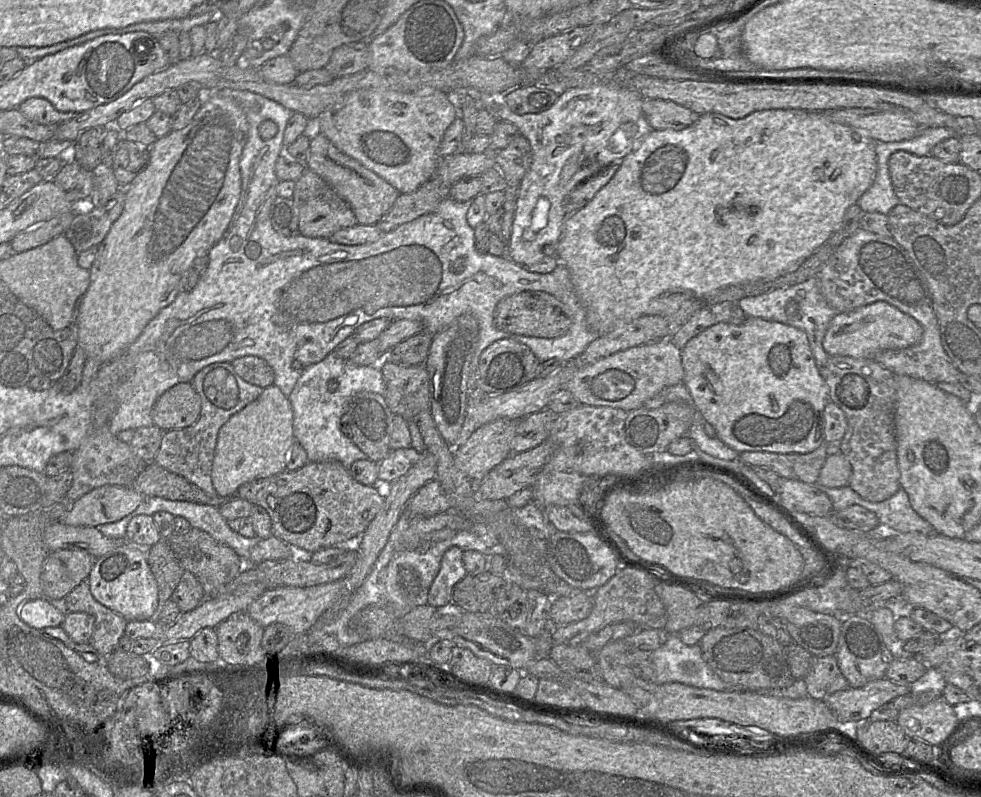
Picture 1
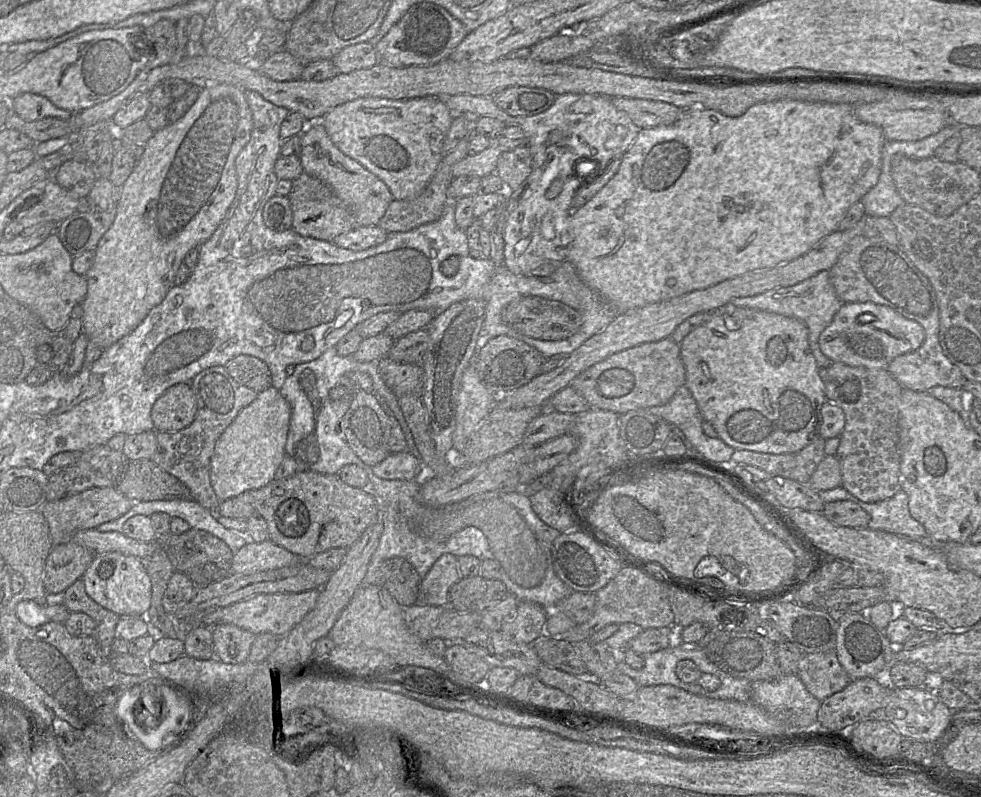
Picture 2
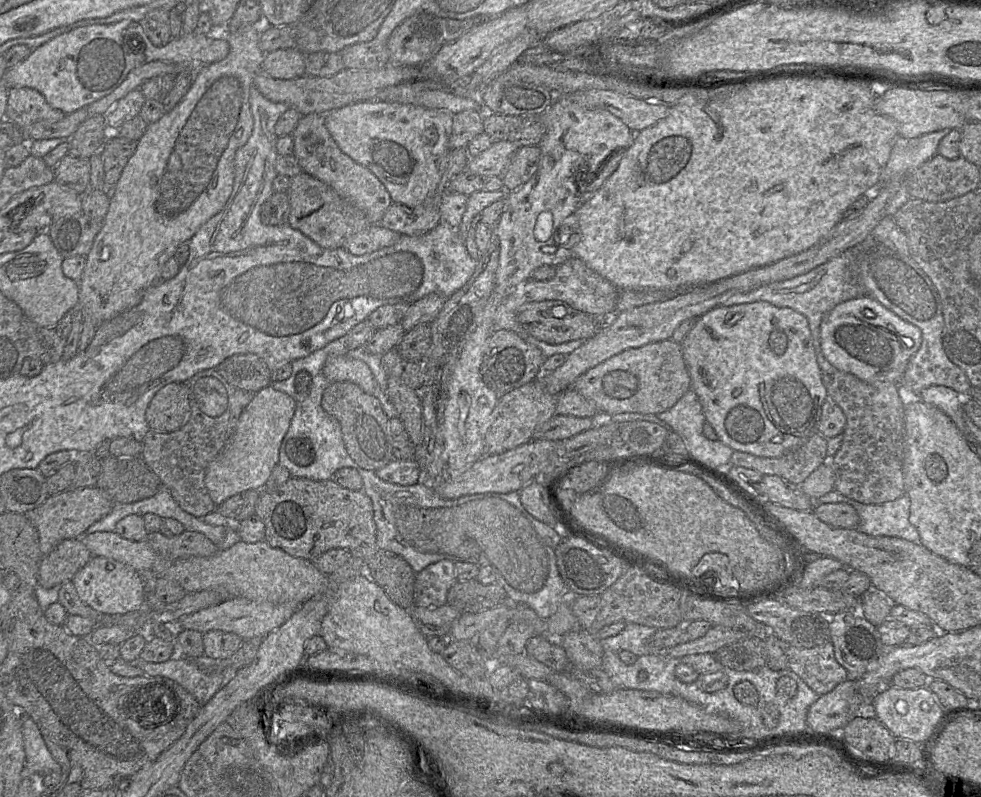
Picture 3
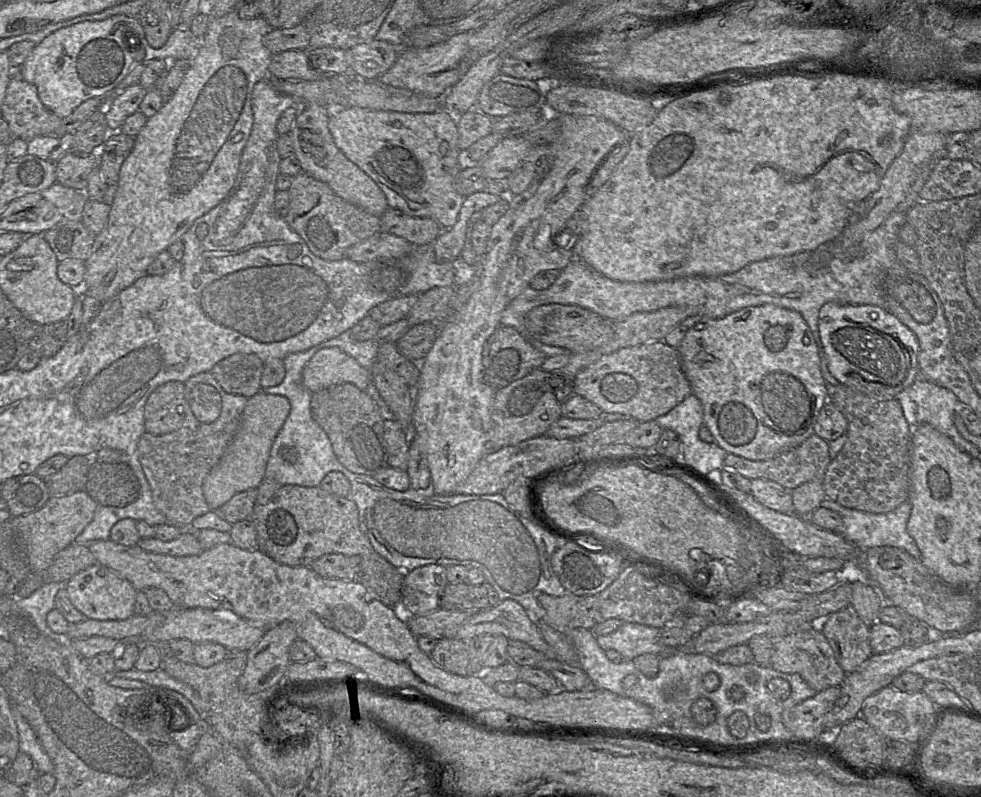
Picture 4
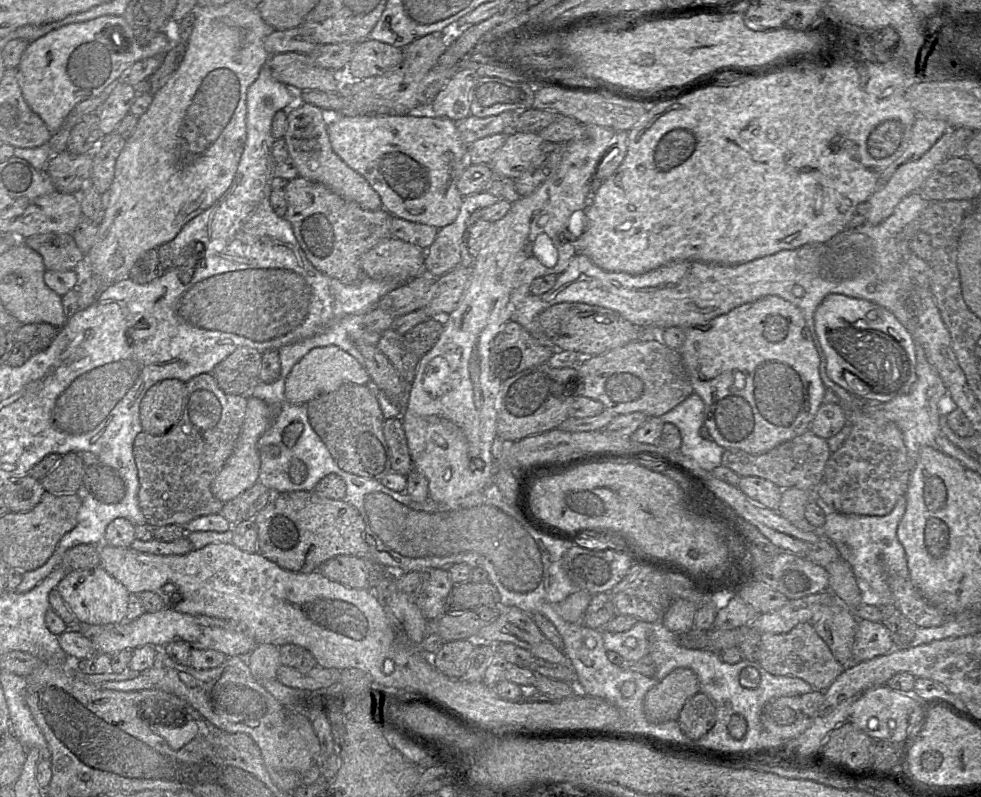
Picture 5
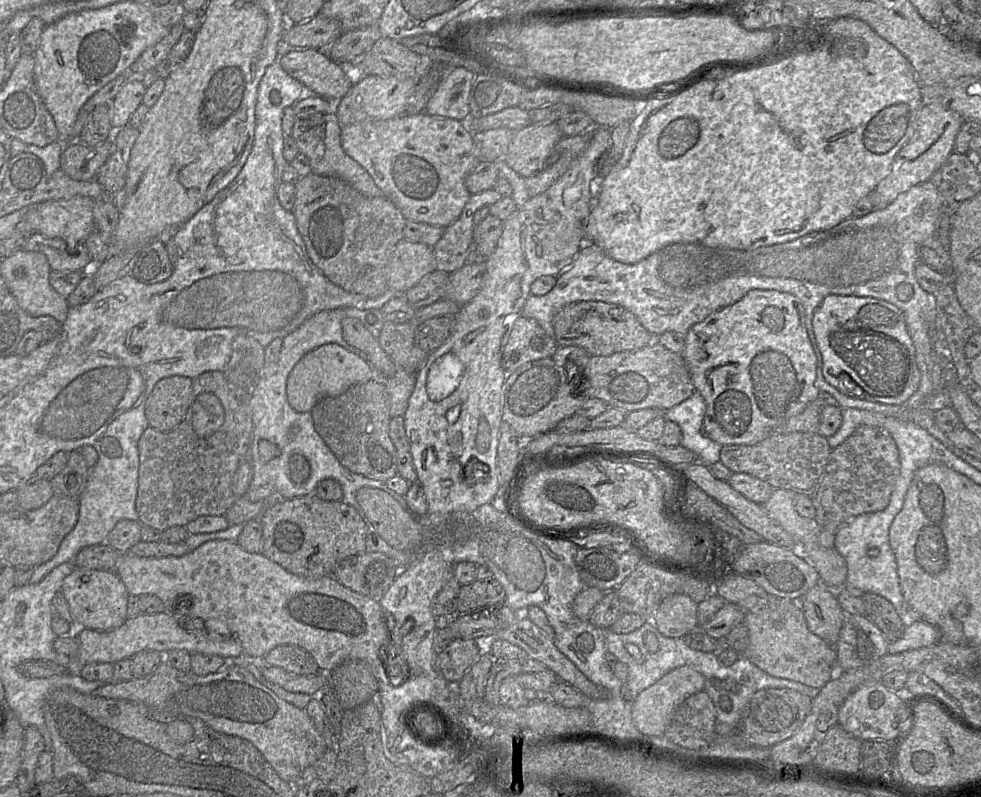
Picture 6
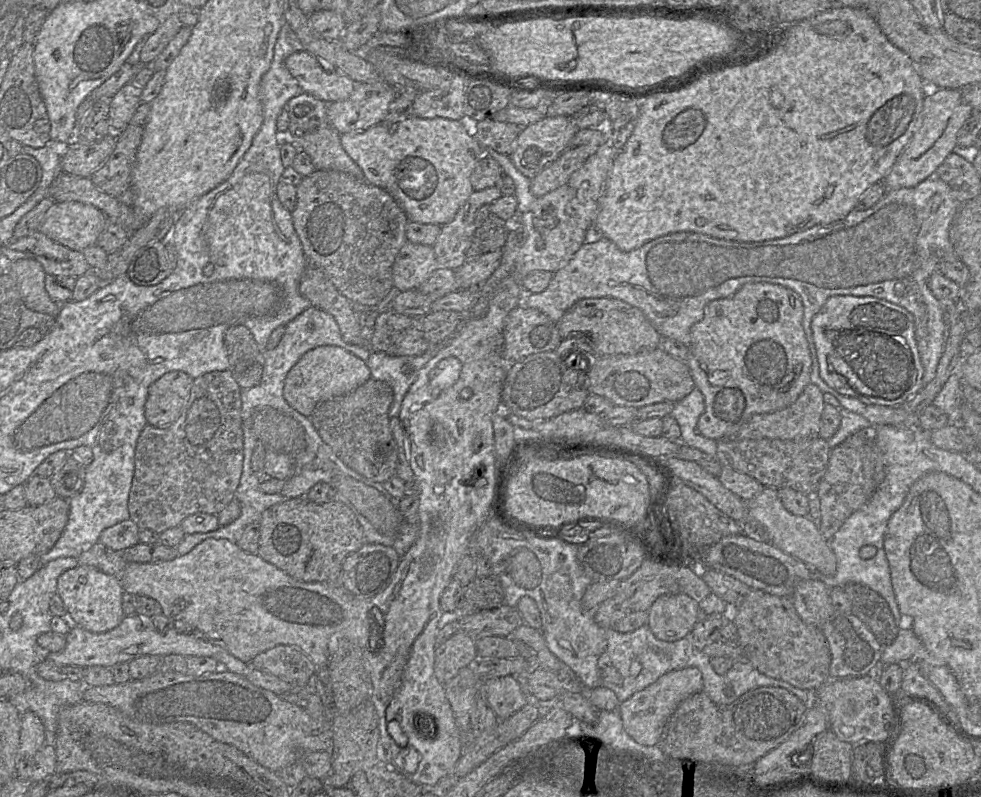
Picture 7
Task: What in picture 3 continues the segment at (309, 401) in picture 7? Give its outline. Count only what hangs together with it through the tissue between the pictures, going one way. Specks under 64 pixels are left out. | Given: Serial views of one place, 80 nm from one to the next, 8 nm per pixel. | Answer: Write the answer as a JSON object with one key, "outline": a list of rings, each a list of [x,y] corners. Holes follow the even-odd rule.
{"outline":[[[331,355],[326,359],[322,371],[330,383],[352,382],[366,393],[372,394],[374,392],[374,376],[362,360],[346,355]]]}

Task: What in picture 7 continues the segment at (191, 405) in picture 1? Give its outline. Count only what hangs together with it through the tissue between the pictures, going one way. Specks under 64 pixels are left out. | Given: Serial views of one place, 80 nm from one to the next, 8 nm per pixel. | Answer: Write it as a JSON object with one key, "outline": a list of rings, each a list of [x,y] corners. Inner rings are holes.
{"outline":[[[171,371],[153,382],[145,403],[147,423],[165,428],[181,415],[193,386],[194,379],[182,371]]]}

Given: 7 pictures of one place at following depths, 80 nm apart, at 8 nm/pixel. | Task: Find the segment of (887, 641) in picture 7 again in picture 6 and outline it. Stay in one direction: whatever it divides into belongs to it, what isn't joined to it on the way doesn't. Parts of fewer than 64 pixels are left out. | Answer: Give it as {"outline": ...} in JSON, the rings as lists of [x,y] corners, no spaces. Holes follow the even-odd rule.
{"outline":[[[867,592],[861,595],[865,606],[865,617],[883,633],[889,644],[898,641],[906,629],[898,612],[884,597]]]}

